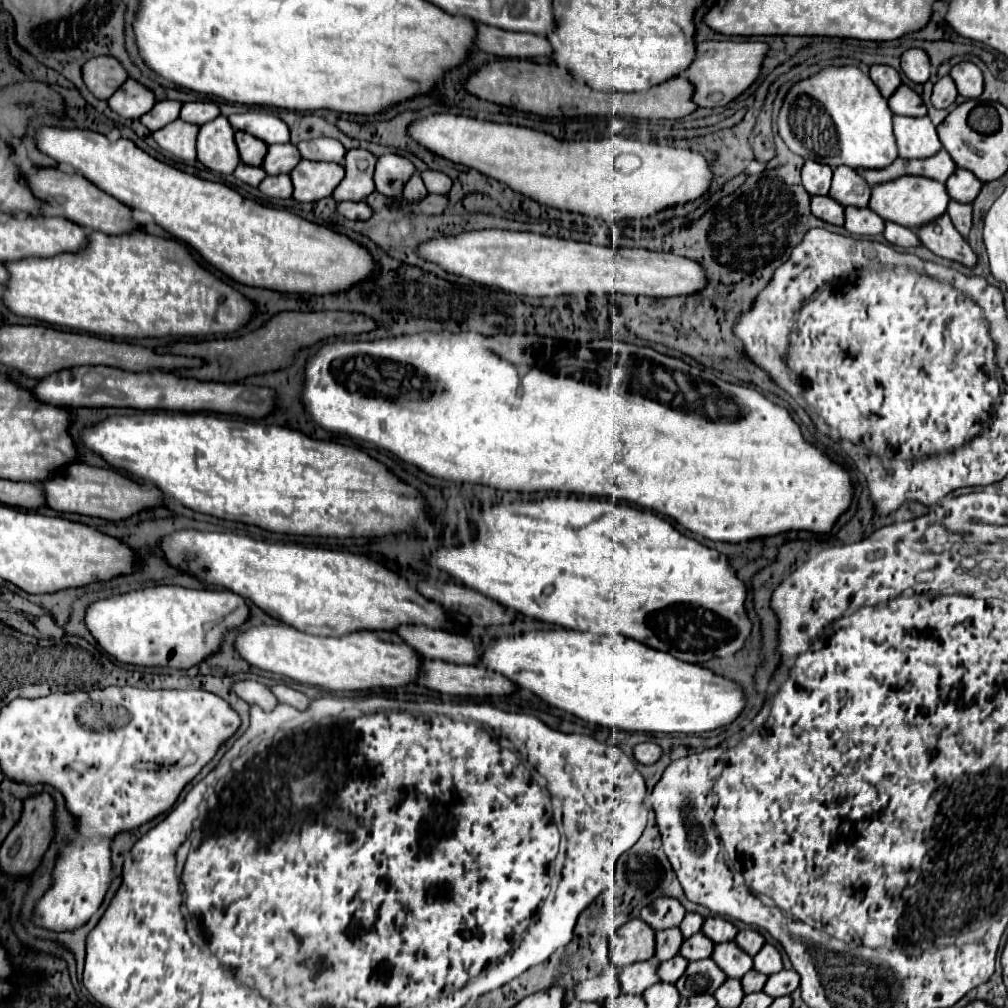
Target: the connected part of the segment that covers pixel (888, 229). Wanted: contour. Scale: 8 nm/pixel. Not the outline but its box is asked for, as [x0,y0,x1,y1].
[885,221,921,249]

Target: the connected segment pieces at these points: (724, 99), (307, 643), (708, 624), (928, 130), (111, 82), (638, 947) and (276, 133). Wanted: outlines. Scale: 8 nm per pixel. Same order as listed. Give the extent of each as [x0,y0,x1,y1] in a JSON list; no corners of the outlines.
[[683,41,769,107],[237,625,421,691],[431,497,753,663],[893,117,941,159],[83,55,127,99],[609,919,655,963],[227,109,289,145]]

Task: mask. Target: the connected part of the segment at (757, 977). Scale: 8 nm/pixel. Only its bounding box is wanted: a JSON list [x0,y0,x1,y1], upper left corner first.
[741,969,769,993]

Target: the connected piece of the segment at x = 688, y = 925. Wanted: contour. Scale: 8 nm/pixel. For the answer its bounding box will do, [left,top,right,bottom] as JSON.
[679,913,705,939]

